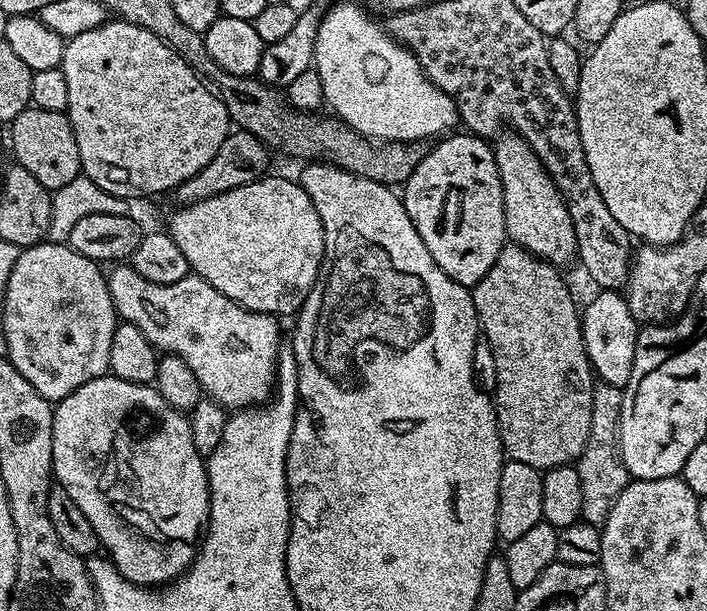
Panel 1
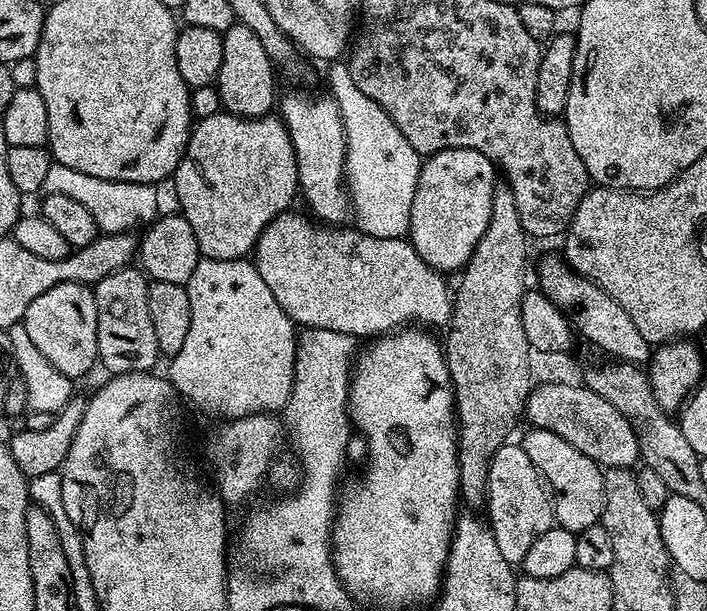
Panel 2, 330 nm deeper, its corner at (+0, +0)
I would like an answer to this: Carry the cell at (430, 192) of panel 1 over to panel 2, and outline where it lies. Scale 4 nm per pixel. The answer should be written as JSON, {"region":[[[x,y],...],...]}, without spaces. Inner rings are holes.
{"region":[[[451,148],[435,152],[421,163],[418,186],[414,190],[414,206],[410,214],[408,236],[414,250],[431,268],[445,274],[459,273],[474,254],[478,242],[490,226],[490,206],[494,203],[494,190],[498,183],[497,165],[486,154],[469,148]]]}

